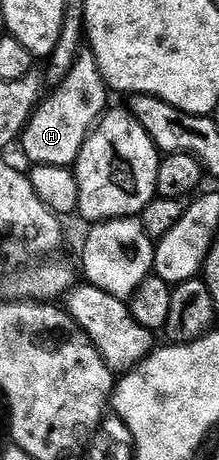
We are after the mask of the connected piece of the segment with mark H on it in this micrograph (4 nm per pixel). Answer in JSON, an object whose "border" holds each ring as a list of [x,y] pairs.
{"border":[[[89,49],[79,51],[78,63],[72,65],[64,81],[51,91],[54,92],[50,96],[47,94],[35,107],[26,123],[26,130],[20,136],[20,144],[22,143],[23,153],[31,159],[31,164],[73,168],[92,128],[108,107],[108,88],[96,65],[94,54]]]}

